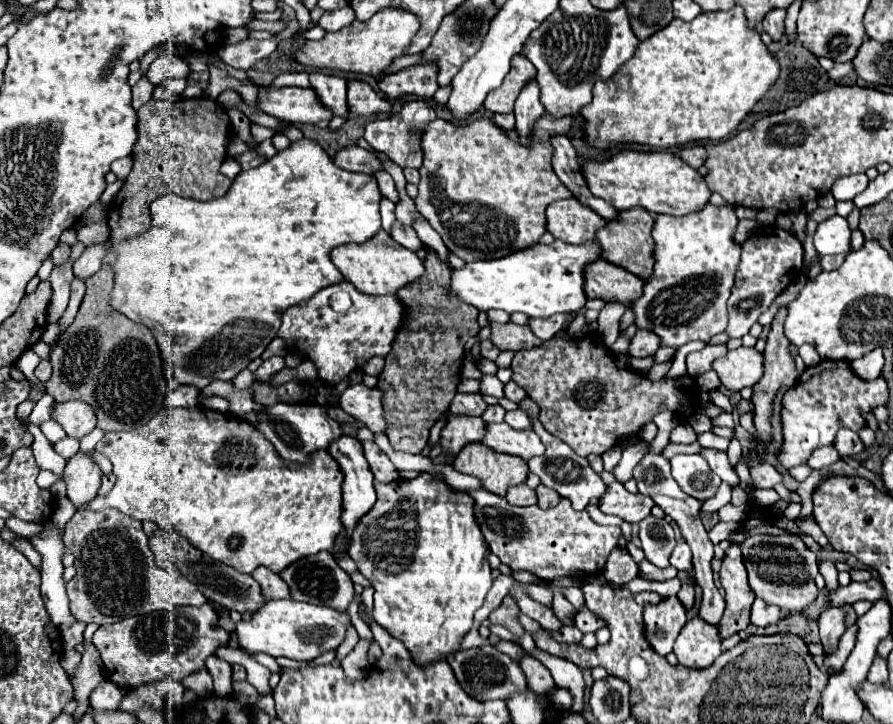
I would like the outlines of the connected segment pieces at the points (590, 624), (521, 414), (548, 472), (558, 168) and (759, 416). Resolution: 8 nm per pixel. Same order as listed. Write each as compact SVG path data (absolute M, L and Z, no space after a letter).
M586 606L578 612L578 616L576 616L576 626L586 634L586 632L596 632L596 630L600 630L600 628L604 628L606 626L606 622L598 616L594 616L594 612L590 612Z
M514 410L514 412L506 412L506 422L516 428L516 430L522 430L522 428L528 428L530 426L530 420L528 420L528 414L524 410Z
M532 420L532 430L540 436L540 440L546 446L546 452L542 456L534 456L528 460L528 468L532 474L536 474L540 478L540 482L552 490L556 490L562 498L568 498L572 502L574 510L584 510L584 506L588 506L590 502L596 502L600 498L600 494L604 494L606 484L602 482L602 478L590 468L588 460L582 456L576 456L576 452L562 440L558 440L556 436L552 436L550 432L544 430L544 426L540 424L540 420Z
M556 134L556 136L550 138L550 144L552 144L552 148L554 148L552 166L554 166L554 172L558 174L558 178L564 182L564 186L570 188L570 192L572 192L580 202L584 202L586 206L590 206L590 208L592 208L594 212L598 212L602 218L606 218L606 220L616 218L618 210L616 210L612 204L608 204L608 202L596 198L596 196L590 192L590 188L588 188L588 184L586 184L586 178L582 176L580 164L578 164L578 160L576 160L576 150L574 150L574 146L570 144L568 136Z
M782 306L776 316L774 316L774 322L770 326L770 334L768 334L768 340L766 340L766 350L764 350L764 374L762 378L752 386L754 394L752 394L752 404L754 404L754 426L758 430L758 440L756 442L766 442L770 438L770 414L772 414L772 400L774 400L774 394L782 388L782 386L794 386L796 380L798 380L798 370L794 366L794 358L790 356L790 342L788 338L784 336L784 320L786 320L786 308Z

